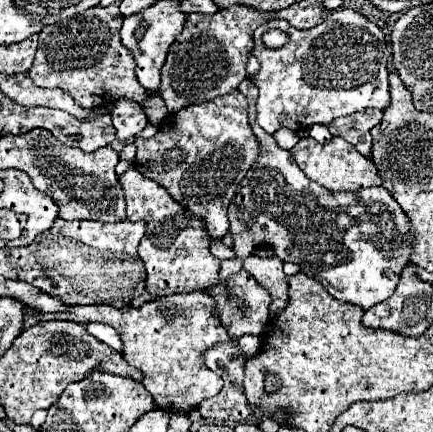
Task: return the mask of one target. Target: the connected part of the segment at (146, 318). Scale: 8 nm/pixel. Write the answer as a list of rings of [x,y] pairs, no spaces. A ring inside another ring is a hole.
[[[204,291],[168,295],[142,307],[114,309],[110,305],[84,305],[68,307],[60,313],[44,313],[38,309],[26,309],[24,329],[40,321],[74,321],[74,323],[106,323],[114,327],[124,343],[124,359],[128,365],[144,373],[142,385],[152,393],[154,405],[168,413],[188,413],[198,407],[202,399],[218,395],[222,379],[210,371],[202,361],[202,351],[218,341],[228,341],[226,329],[214,319],[214,299]]]

